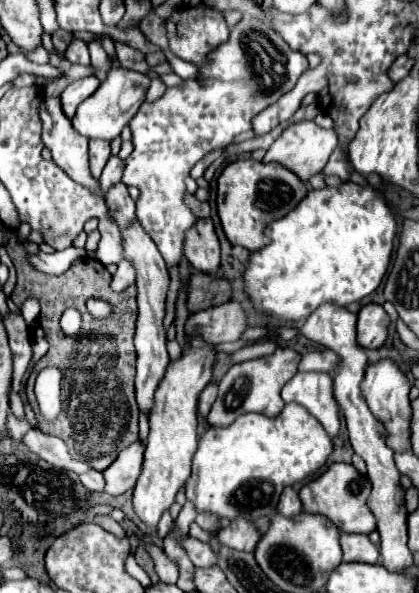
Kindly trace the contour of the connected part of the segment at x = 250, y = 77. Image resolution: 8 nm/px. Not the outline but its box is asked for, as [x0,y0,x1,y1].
[122,16,308,268]

